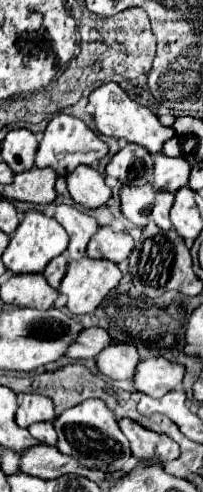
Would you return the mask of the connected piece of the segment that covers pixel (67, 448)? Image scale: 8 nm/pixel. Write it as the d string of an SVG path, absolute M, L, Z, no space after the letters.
M85 400L69 410L65 410L55 422L55 430L59 434L57 450L61 454L77 458L85 468L91 470L101 470L107 474L117 474L121 472L123 464L131 456L131 448L127 438L123 436L117 418L113 412L107 408L103 400Z

